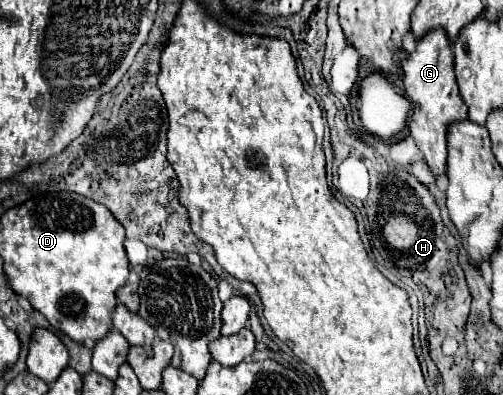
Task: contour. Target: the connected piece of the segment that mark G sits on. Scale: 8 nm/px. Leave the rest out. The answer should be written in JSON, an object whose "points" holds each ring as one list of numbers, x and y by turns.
{"points":[[431,31,425,39,417,41,415,51,403,61,403,83,405,93,413,103,413,113,409,119,409,131,425,163,429,165,435,179,445,179,447,175,447,133,451,123,467,119,467,107,459,97,457,81,453,73,453,49,443,31]]}

